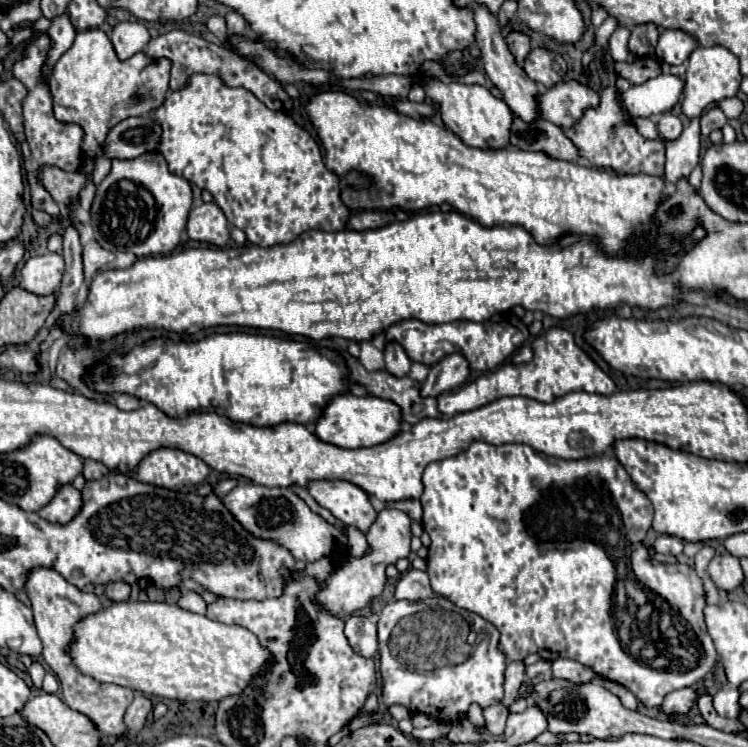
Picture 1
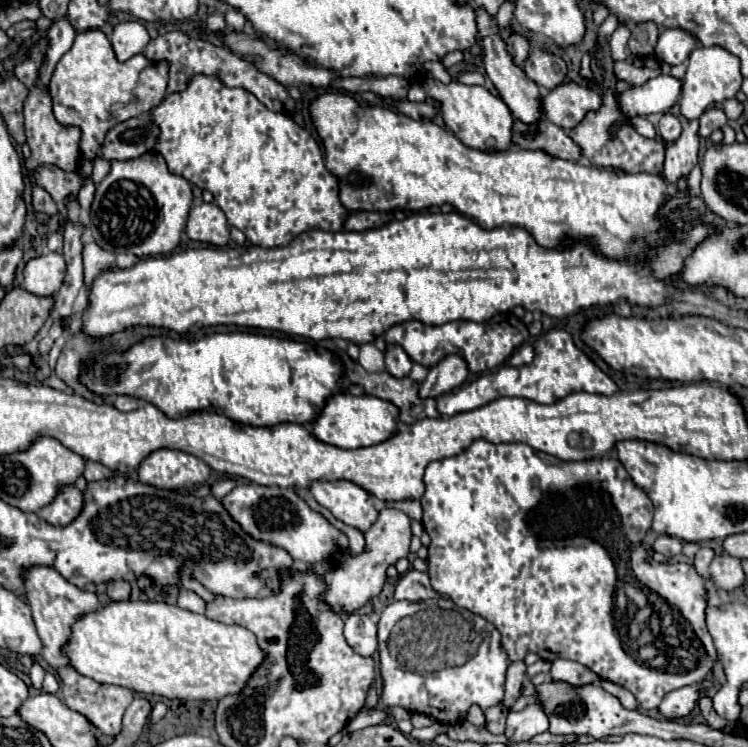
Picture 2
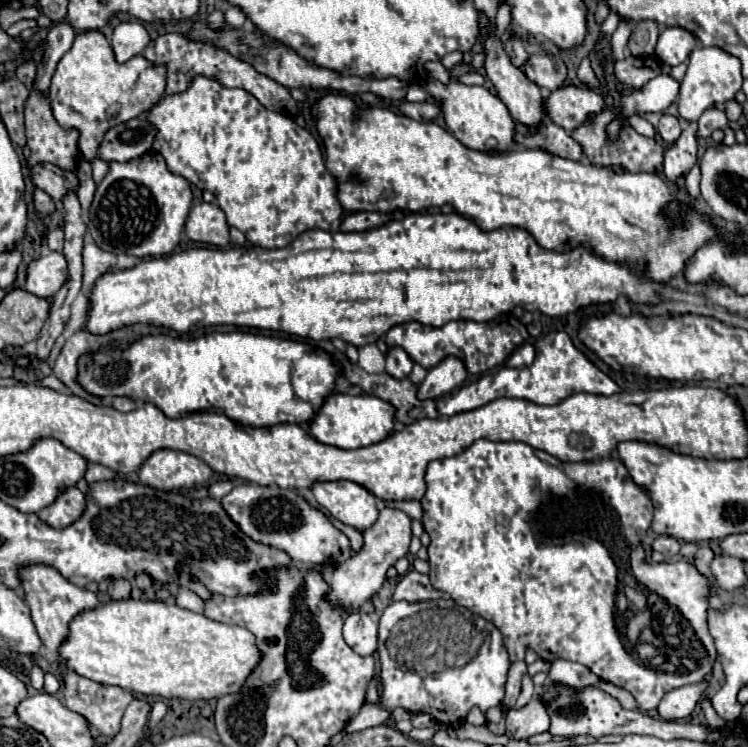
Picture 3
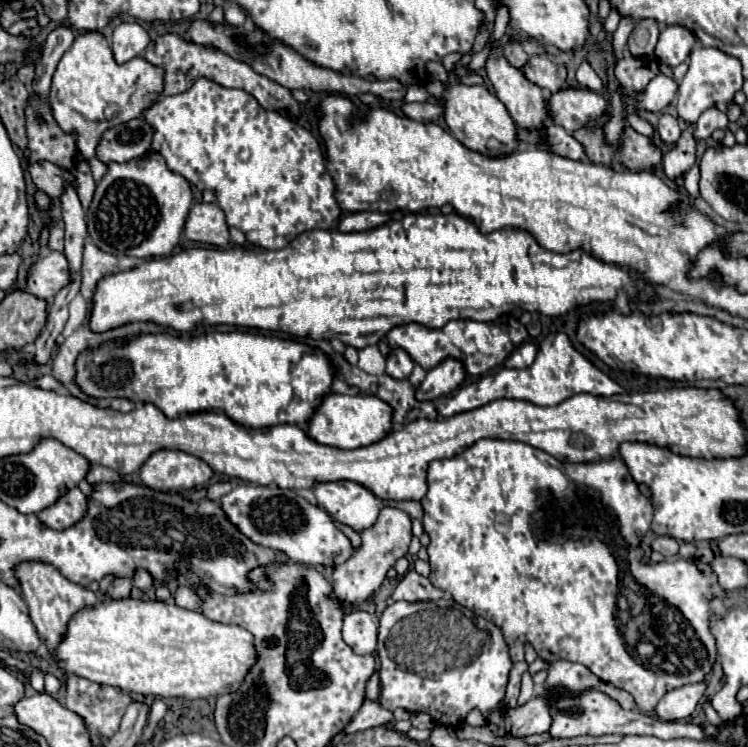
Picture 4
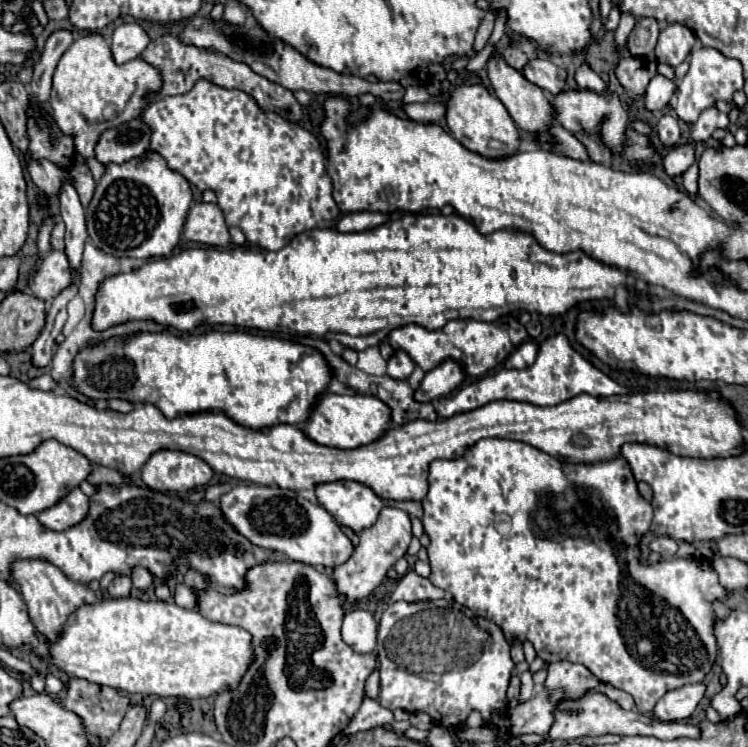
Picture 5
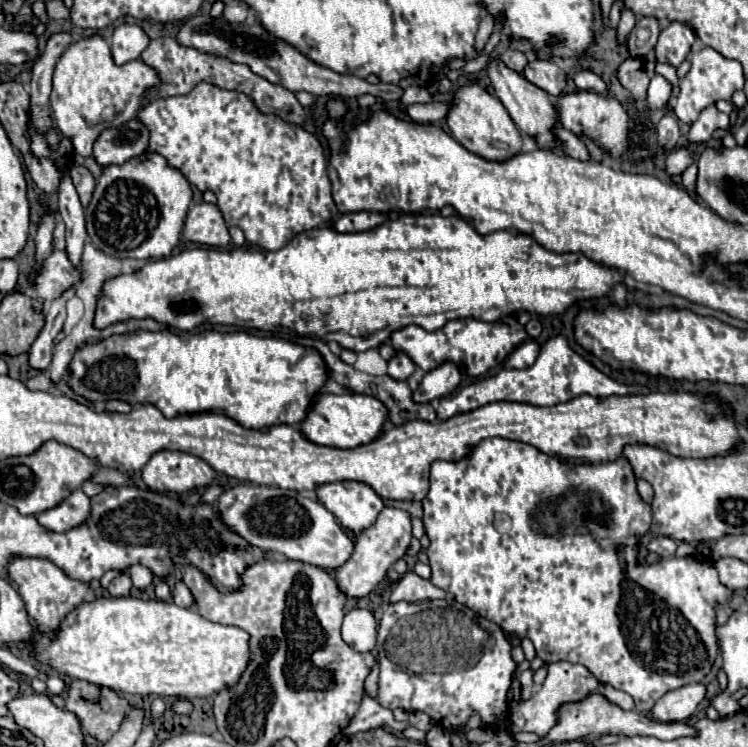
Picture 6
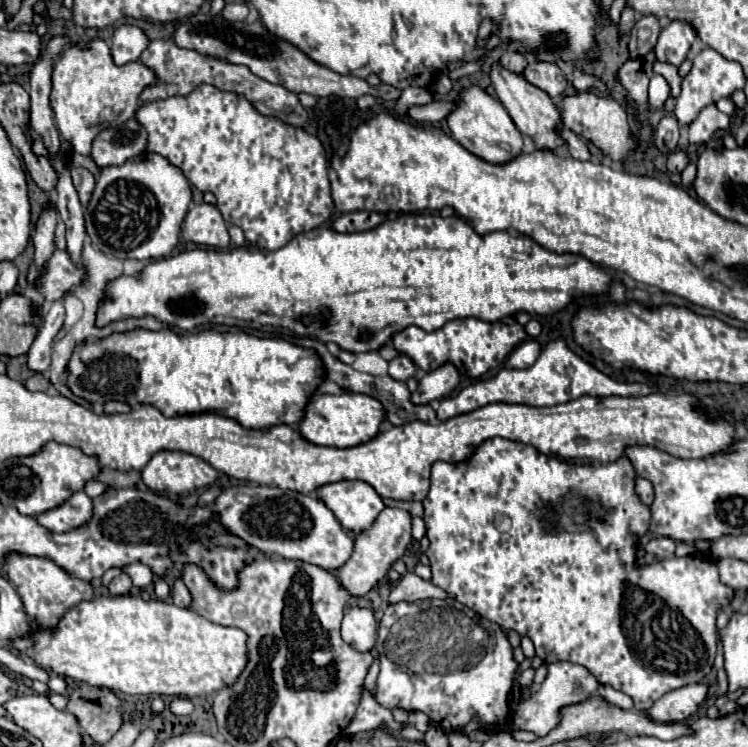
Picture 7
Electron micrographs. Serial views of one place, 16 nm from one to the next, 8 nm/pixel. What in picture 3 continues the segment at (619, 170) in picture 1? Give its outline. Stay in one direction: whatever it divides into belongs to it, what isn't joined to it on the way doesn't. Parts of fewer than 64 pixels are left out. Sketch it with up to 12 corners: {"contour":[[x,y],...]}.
{"contour":[[614,98],[568,132],[598,166],[656,174],[664,146],[640,136],[622,116],[616,140],[618,118]]}

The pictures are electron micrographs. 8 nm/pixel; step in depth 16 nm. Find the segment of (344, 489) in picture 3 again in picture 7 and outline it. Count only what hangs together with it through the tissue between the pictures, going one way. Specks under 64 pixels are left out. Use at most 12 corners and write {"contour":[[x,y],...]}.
{"contour":[[358,480],[324,484],[318,498],[354,534],[384,508]]}

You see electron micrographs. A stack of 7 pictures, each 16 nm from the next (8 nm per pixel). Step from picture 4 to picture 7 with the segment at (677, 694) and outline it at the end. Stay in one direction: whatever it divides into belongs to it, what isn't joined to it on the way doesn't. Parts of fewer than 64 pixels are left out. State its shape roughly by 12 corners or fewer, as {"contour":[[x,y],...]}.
{"contour":[[706,684],[664,694],[648,710],[656,722],[690,718],[706,698]]}

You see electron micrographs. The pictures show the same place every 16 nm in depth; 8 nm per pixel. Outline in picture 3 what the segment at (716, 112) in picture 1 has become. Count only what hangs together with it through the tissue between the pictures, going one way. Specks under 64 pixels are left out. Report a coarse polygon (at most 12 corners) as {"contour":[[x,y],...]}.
{"contour":[[708,108],[698,120],[698,136],[708,138],[724,128],[728,118],[718,108]]}

